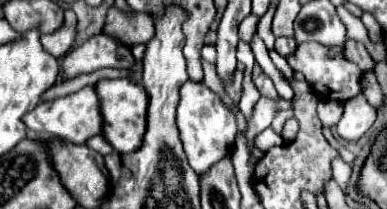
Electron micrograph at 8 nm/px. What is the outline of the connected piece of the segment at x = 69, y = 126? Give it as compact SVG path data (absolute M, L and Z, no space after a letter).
M86 85L78 93L72 93L72 95L60 97L60 99L40 103L34 111L30 111L26 115L26 127L32 131L52 133L70 143L86 143L86 139L90 139L102 131L102 113L100 113L98 95L96 95L94 85Z

